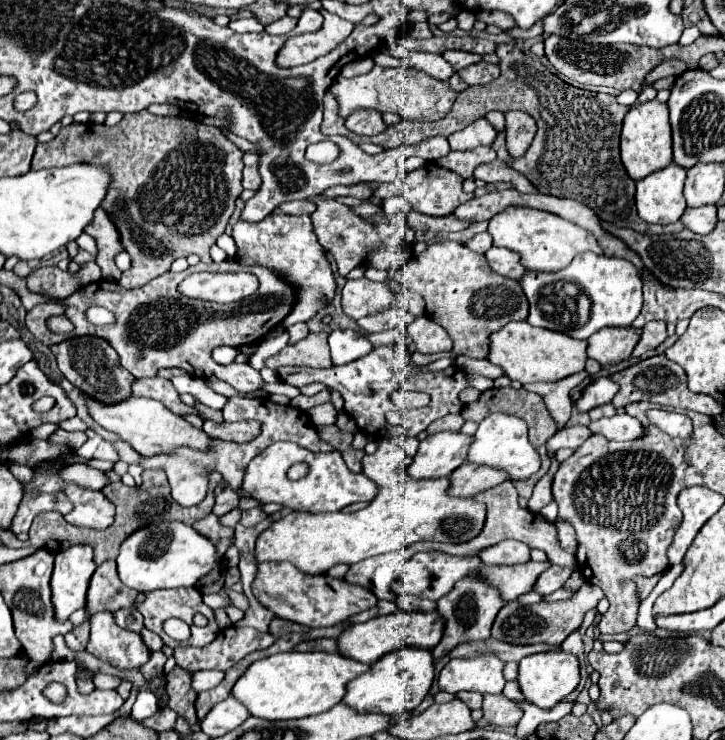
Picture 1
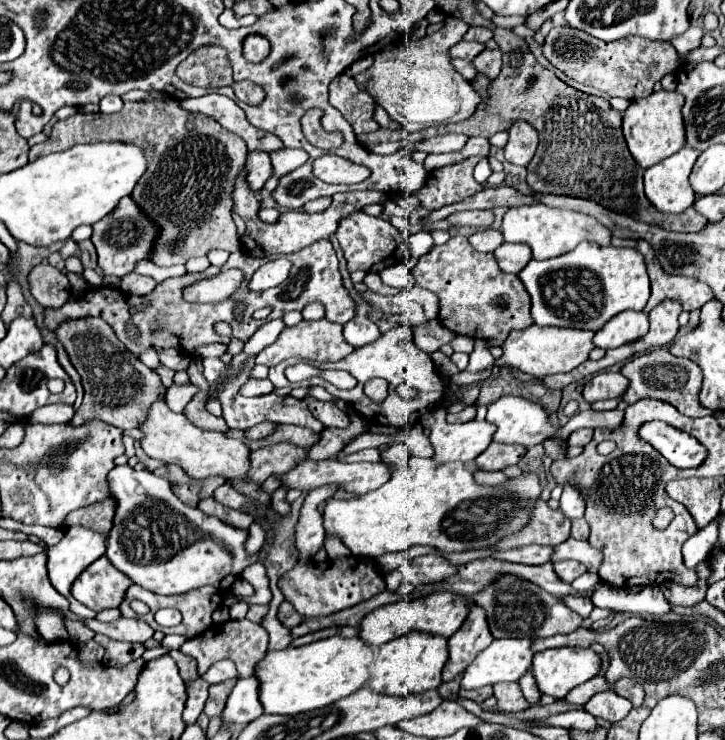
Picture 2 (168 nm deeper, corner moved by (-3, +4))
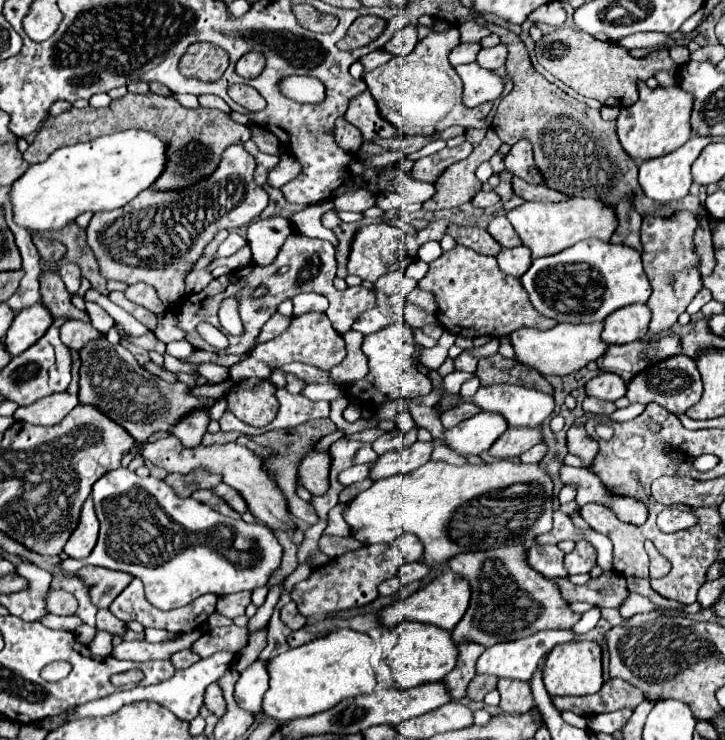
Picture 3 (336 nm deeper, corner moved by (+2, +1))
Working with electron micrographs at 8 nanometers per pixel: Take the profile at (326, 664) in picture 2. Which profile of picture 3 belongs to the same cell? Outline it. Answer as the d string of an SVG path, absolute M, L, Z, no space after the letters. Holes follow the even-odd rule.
M340 629L270 659L266 663L270 673L270 689L264 693L262 711L282 723L322 713L338 705L342 699L372 693L376 685L376 677L370 667L372 649L374 641L366 633Z

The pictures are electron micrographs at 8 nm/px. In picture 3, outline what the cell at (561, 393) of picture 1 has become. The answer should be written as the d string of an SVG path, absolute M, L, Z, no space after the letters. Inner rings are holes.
M676 213L668 219L644 217L642 221L642 245L644 245L642 261L648 281L652 285L652 295L646 303L652 311L648 337L668 333L670 327L676 323L678 315L686 311L688 301L692 301L696 291L702 287L698 273L698 257L692 249L692 235L696 225L698 223L692 213Z

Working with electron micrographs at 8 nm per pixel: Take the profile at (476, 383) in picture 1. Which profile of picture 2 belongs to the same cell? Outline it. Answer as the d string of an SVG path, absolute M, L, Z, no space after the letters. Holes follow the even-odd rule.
M475 339L474 350L469 355L469 363L465 371L480 372L485 368L494 366L495 358L487 348L487 342L483 339Z

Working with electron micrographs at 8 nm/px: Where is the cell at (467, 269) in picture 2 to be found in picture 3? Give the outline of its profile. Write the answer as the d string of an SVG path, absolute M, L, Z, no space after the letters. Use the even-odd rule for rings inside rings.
M464 245L444 251L430 263L428 273L418 281L418 289L434 295L438 311L436 317L442 327L454 335L476 337L506 337L522 327L550 329L552 321L536 313L528 301L528 293L516 277L504 275L494 257L480 255Z

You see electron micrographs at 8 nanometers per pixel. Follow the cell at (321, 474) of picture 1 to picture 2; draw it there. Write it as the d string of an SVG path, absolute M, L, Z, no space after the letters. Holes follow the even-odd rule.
M319 460L319 462L301 462L297 468L293 468L287 474L281 474L281 484L287 488L301 488L303 492L319 488L323 484L339 484L343 490L351 490L355 494L365 494L391 478L391 468L385 462L359 462L359 464L347 464L339 460Z

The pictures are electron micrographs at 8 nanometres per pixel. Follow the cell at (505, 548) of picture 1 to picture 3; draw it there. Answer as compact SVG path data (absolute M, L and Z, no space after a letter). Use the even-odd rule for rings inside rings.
M534 545L534 547L530 547L528 551L526 551L526 563L534 569L534 571L538 571L540 575L544 575L544 577L566 577L566 569L564 569L564 565L562 565L562 561L564 561L564 553L556 547L556 545Z

